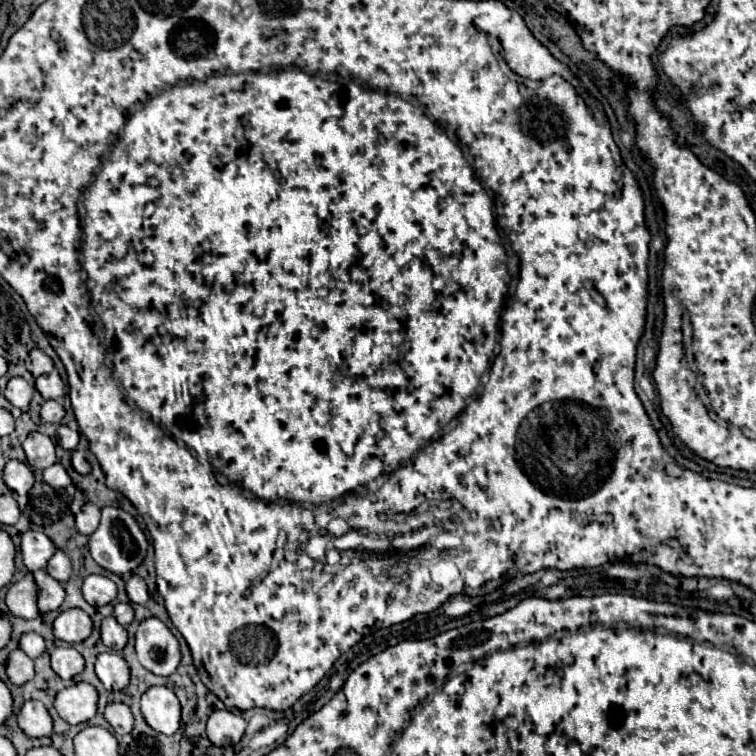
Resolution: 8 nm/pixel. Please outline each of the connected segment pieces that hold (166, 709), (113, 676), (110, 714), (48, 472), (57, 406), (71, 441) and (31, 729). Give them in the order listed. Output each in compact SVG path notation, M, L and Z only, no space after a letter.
M149 687L143 693L141 713L147 725L163 735L173 735L179 729L181 705L175 693L167 687Z
M101 653L95 661L95 673L109 691L121 691L129 683L129 665L117 653Z
M109 703L105 707L105 719L109 721L109 725L113 727L113 731L117 735L127 735L133 729L133 715L131 709L125 703Z
M55 463L55 465L51 465L51 467L47 467L43 471L43 481L47 485L51 485L53 489L63 489L63 487L67 487L71 483L71 477L67 475L67 471L63 469L61 463Z
M45 401L41 405L41 419L47 423L59 423L65 415L65 409L59 401Z
M59 425L57 429L57 443L65 449L65 451L73 451L79 443L79 433L69 429L67 425Z
M25 701L17 713L17 723L27 737L45 737L53 731L53 721L41 701Z

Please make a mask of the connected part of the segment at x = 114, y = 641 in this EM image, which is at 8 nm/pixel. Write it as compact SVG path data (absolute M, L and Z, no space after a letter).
M105 617L101 621L101 641L113 651L121 651L127 643L127 631L115 621L115 617Z

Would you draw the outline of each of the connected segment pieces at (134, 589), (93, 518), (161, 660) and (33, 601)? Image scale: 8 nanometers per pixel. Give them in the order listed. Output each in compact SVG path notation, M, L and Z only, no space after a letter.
M131 575L131 579L125 585L129 601L131 603L147 603L149 601L149 593L147 593L147 583L139 577L139 575Z
M85 503L81 511L75 515L75 529L81 535L91 535L99 525L99 507L93 503Z
M149 617L139 623L135 633L135 651L139 663L155 675L171 675L181 661L179 641L157 617Z
M27 573L21 581L17 581L17 583L13 583L9 587L5 603L7 603L9 611L11 611L11 615L15 615L15 617L23 617L23 619L39 617L35 581L33 581L31 573Z

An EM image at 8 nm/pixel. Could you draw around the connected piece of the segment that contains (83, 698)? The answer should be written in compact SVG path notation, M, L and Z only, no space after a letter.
M75 683L55 695L55 709L63 721L77 725L89 721L97 713L97 691L89 683Z

